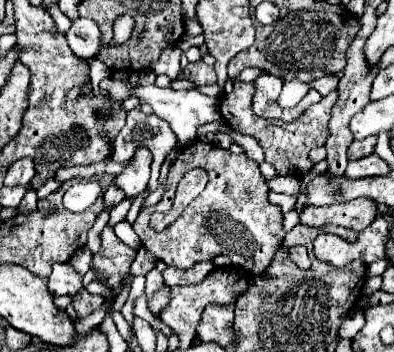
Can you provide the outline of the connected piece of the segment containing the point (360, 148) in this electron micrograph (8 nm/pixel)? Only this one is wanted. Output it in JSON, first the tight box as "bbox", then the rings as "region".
{"bbox":[347,136,377,160],"region":[[[367,136],[363,140],[353,140],[353,144],[347,150],[349,160],[357,160],[357,158],[373,154],[375,152],[375,144],[377,144],[377,136]]]}

